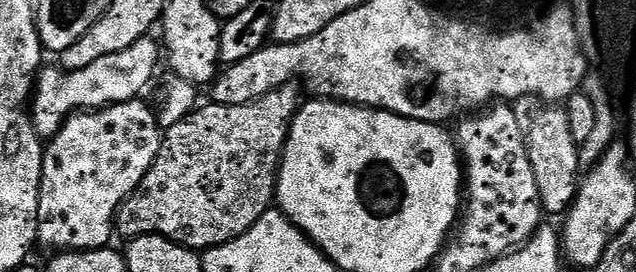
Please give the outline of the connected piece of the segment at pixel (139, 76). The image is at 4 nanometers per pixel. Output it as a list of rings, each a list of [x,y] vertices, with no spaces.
[[[145,36],[133,43],[133,47],[117,51],[117,55],[105,55],[105,59],[97,59],[97,63],[81,71],[69,73],[58,67],[44,68],[37,78],[33,94],[33,120],[39,136],[44,139],[54,137],[72,113],[136,100],[142,94],[139,92],[150,83],[159,61],[161,65],[161,45],[153,38]]]

